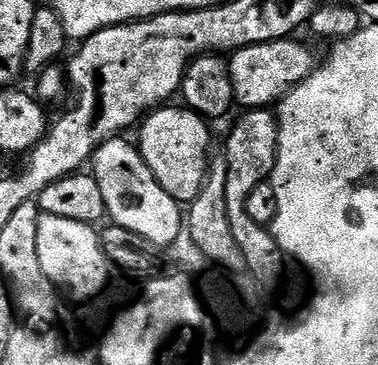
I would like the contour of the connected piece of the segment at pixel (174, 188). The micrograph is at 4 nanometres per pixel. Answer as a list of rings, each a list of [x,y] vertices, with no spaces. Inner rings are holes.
[[[168,104],[151,111],[139,123],[138,149],[150,172],[154,172],[158,184],[166,188],[168,195],[181,204],[191,204],[202,188],[205,176],[208,175],[208,149],[212,146],[212,134],[208,131],[209,123],[199,114],[179,105],[172,105]]]

